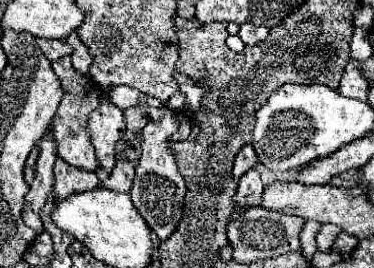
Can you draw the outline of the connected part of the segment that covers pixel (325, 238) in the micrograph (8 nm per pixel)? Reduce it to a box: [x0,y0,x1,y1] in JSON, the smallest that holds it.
[316,225,342,251]

